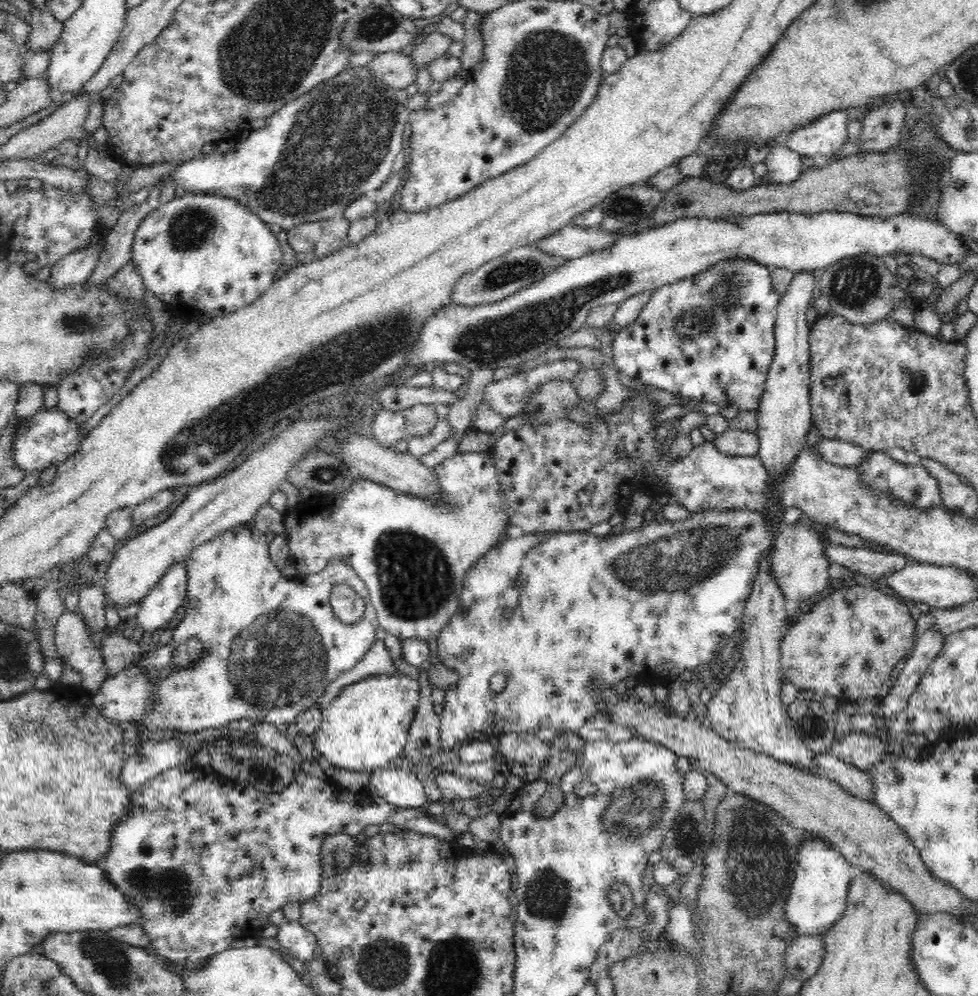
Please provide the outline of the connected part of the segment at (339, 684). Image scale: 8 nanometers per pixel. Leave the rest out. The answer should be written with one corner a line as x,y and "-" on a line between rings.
376,639
364,658
359,660
352,670
340,674
334,682
325,688
322,696
317,700
318,705
320,708
327,707
332,699
339,695
340,690
349,684
360,682
360,680
374,675
391,675
397,673
397,670
394,658
386,648
384,641

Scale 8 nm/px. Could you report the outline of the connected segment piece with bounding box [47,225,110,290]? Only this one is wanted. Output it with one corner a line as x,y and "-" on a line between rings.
102,225
96,232
97,236
86,249
68,254
58,262
51,264
50,274
52,276
47,282
54,290
82,285
92,276
92,272
96,270
100,262
100,254
104,252
108,230
110,230
108,225

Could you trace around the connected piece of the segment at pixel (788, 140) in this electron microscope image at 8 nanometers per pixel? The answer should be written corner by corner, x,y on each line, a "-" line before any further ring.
834,110
786,134
782,143
803,156
826,160
839,154
847,142
848,119
853,113

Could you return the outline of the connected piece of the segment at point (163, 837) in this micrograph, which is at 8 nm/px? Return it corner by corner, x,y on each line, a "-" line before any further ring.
180,764
176,768
170,768
160,772
156,776
138,786
131,794
130,808
128,808
128,816
124,816
124,820
120,820
112,830
112,840
110,840
109,852
105,854
104,859
101,859
97,866
104,871
109,880
115,887
131,900
134,906
137,906
137,914
139,914
139,922
141,927
148,935
148,949
154,954
168,958
176,964
176,972
182,977
189,972
195,972
203,968
207,960
220,951
225,951
232,948
232,944
238,938
252,937
256,940
261,939
260,932
264,926
269,924
269,916
284,908
286,904
296,901
310,901
313,896
320,890
322,877
322,862
320,858
321,846
323,840
331,834
346,833
352,837
358,837
362,834
366,826
370,824
396,824
400,829
408,829
420,834
428,834
436,836
439,839
450,841
457,837
456,834
448,825
437,818
433,818
426,809
423,808
400,808
384,801
375,792
373,794
354,794
354,792
344,792
344,800
342,800
342,792
338,792
334,786
330,786
328,782
310,776
299,765
294,767
295,778
291,786
288,786
283,792
264,793
255,790
253,787
242,788
236,784
236,780
231,781
222,776
214,776
214,774
202,774
202,772
193,767
193,764

